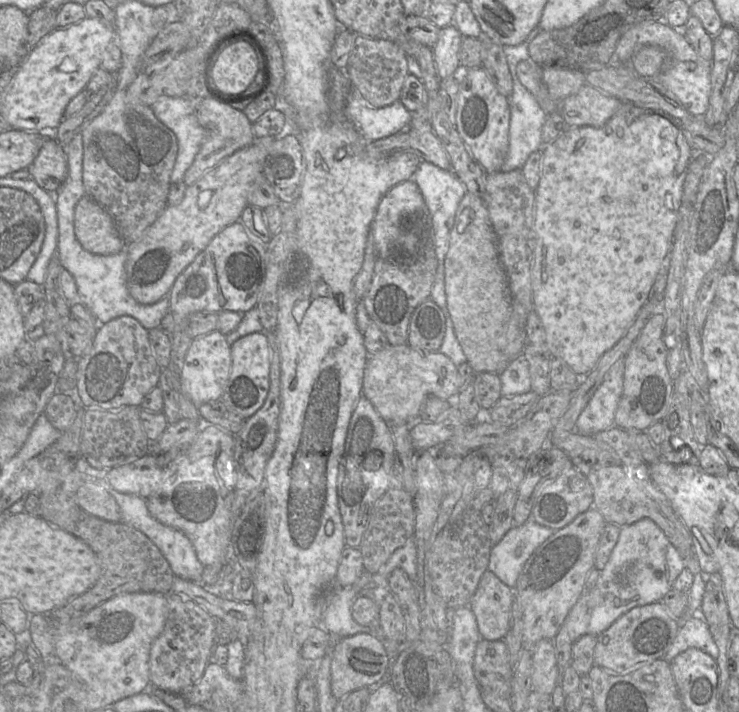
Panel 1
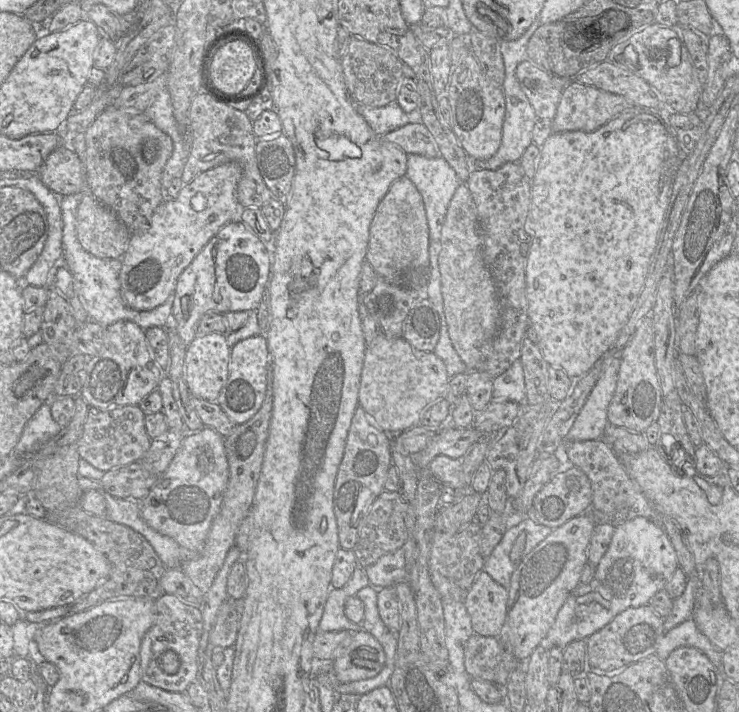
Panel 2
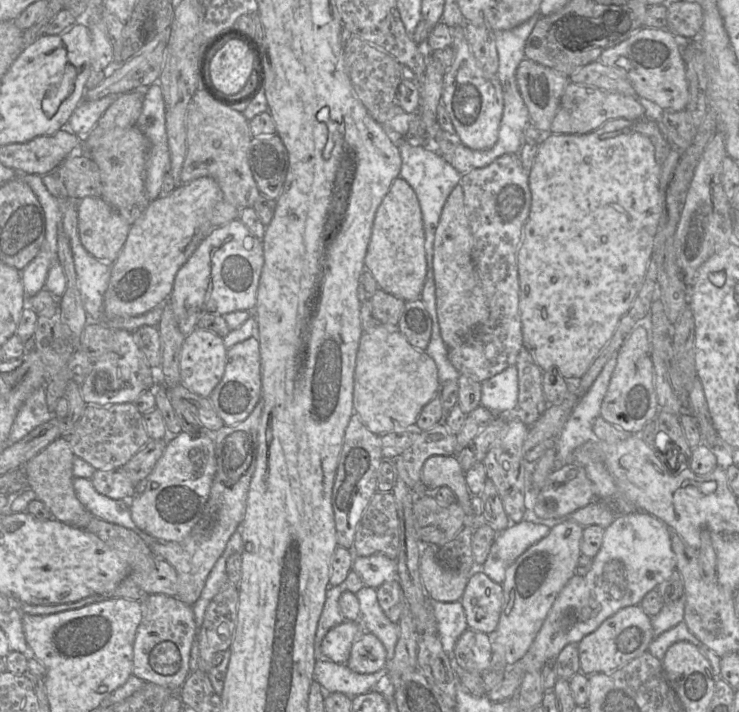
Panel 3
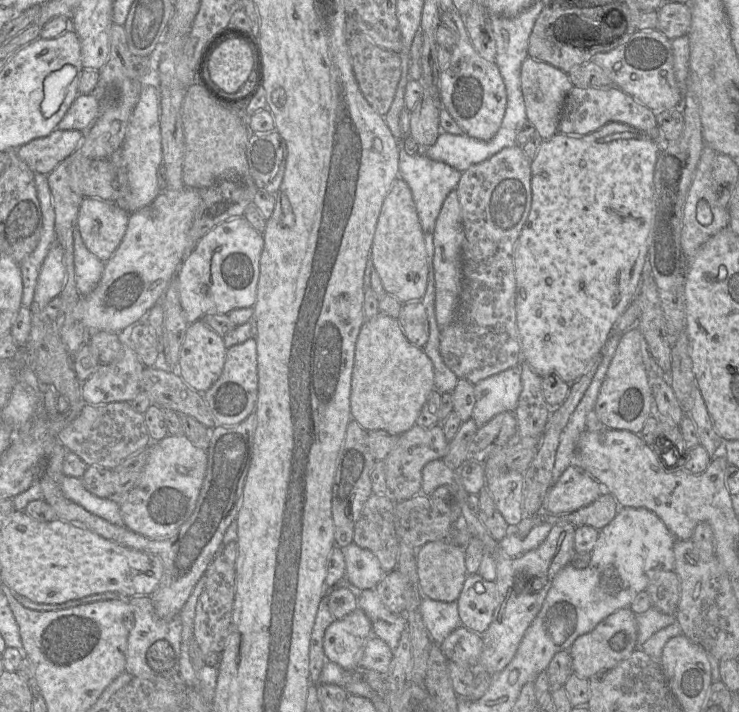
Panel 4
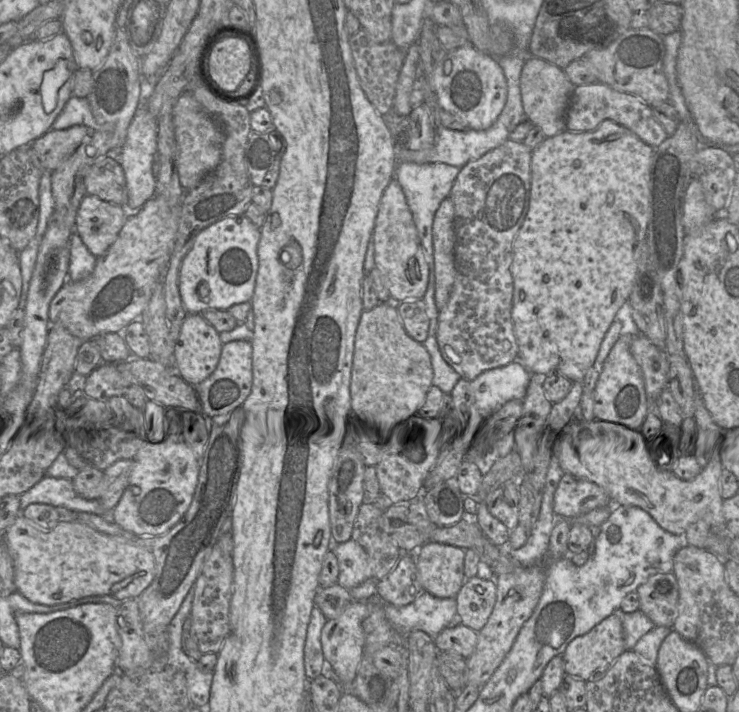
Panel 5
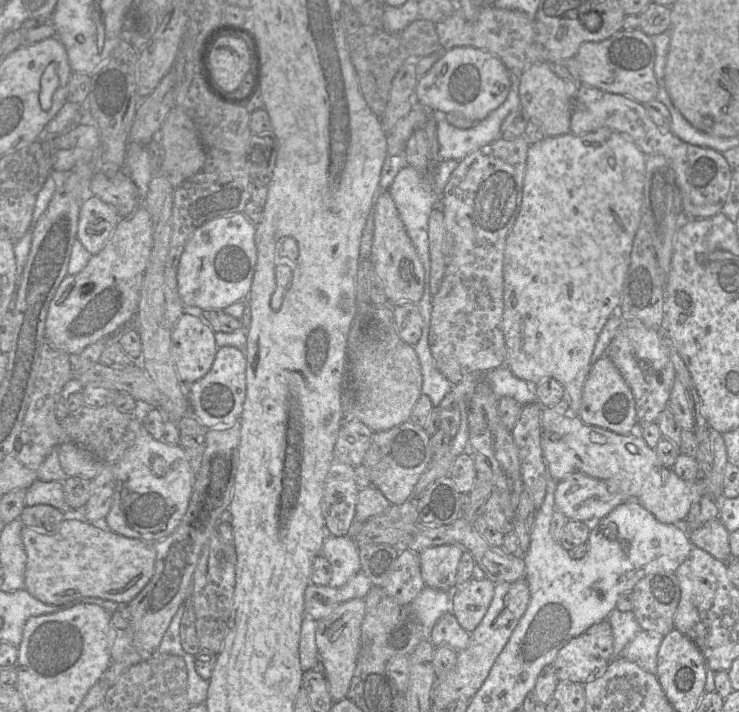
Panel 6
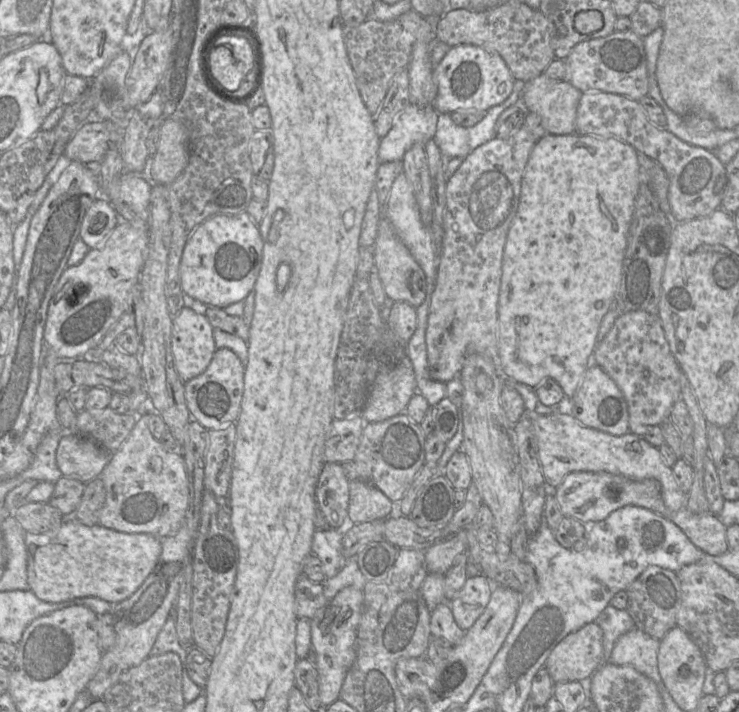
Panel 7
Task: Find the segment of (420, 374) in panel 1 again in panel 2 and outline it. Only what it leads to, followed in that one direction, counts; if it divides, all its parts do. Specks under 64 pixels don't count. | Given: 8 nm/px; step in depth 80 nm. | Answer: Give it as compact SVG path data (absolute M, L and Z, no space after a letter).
M383 335L367 345L358 402L378 429L389 435L399 434L420 425L421 414L428 404L445 399L448 393L448 383L446 366L434 352L417 350L403 337L387 338Z

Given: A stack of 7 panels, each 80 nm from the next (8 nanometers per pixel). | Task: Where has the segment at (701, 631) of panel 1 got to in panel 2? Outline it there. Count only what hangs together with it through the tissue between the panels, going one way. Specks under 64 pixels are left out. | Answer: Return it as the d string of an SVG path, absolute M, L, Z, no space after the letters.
M692 618L666 631L657 646L655 655L665 661L674 649L681 646L698 649L709 658L717 670L721 670L723 652L711 644L709 639L697 628Z

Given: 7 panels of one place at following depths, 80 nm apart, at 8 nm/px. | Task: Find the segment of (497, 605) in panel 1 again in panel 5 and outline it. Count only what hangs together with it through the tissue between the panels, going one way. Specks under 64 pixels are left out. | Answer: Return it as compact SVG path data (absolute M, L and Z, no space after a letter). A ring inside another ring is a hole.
M477 576L466 579L455 596L457 614L461 623L475 632L480 631L492 613L496 598L497 589L494 579L485 580ZM476 586L481 586L483 592L478 593L475 590Z

